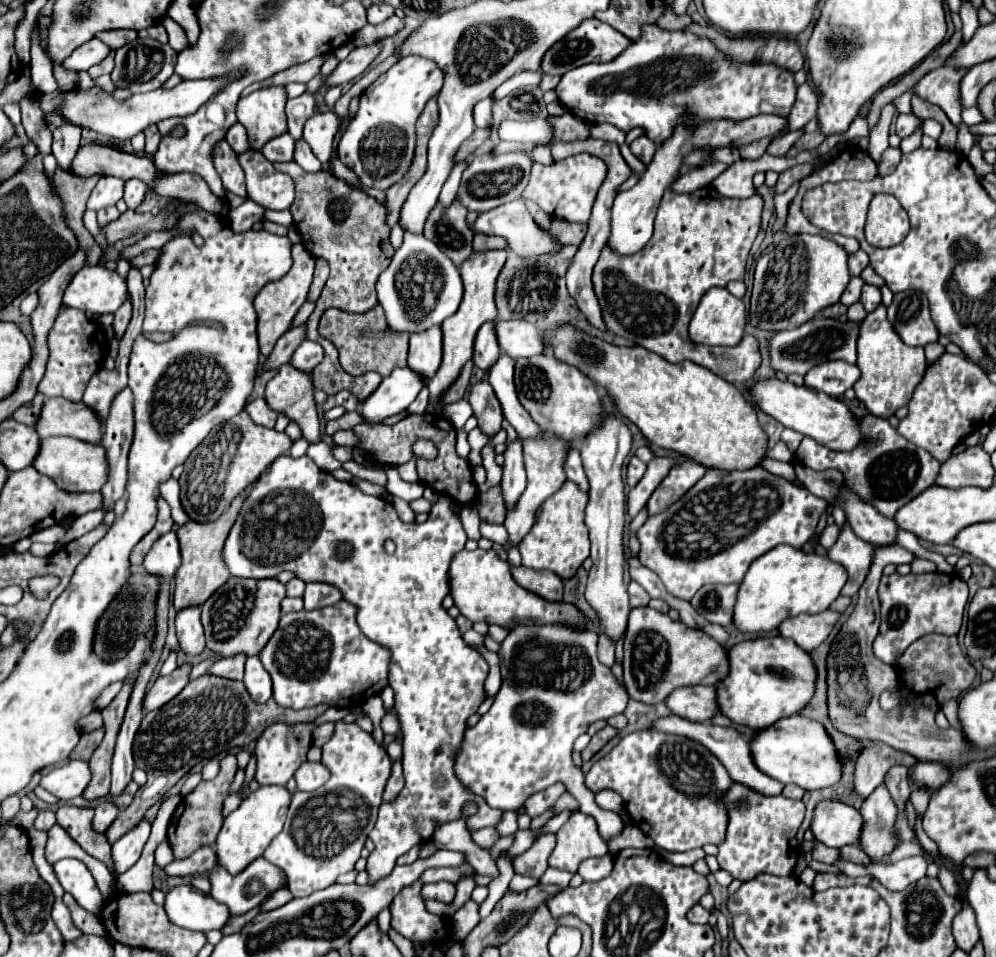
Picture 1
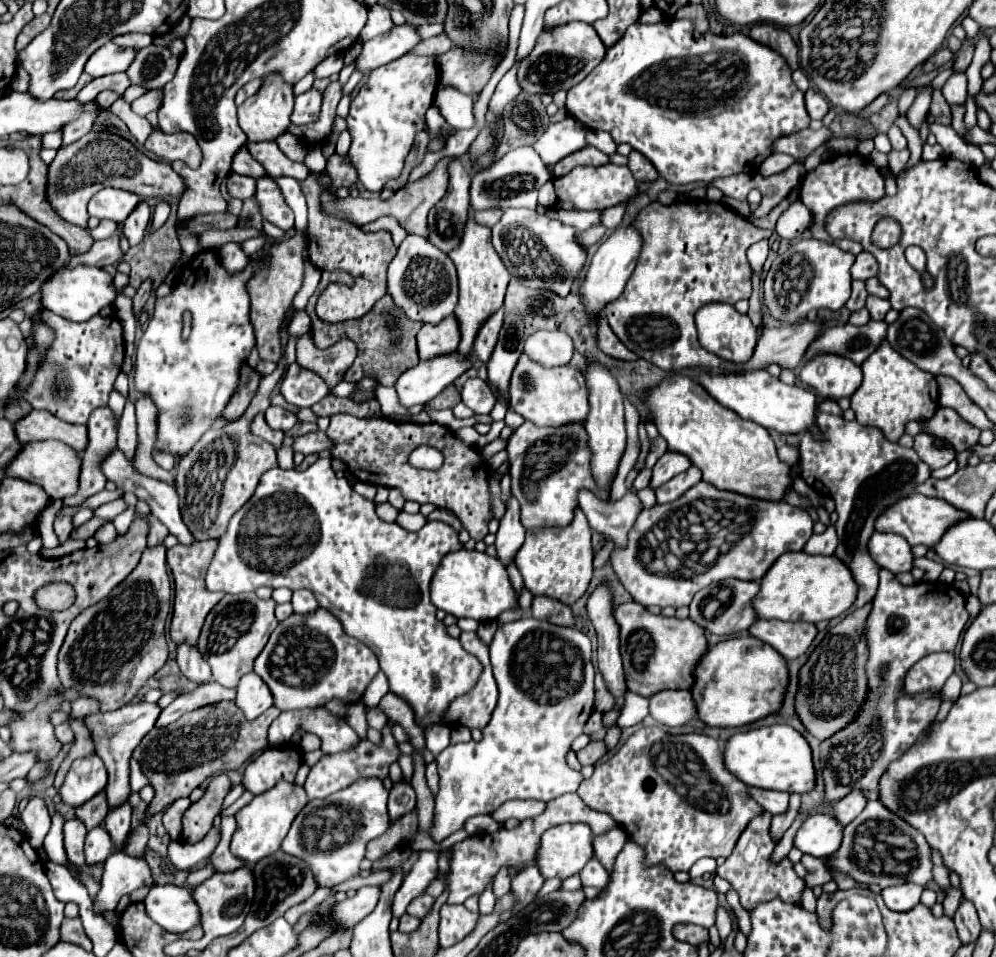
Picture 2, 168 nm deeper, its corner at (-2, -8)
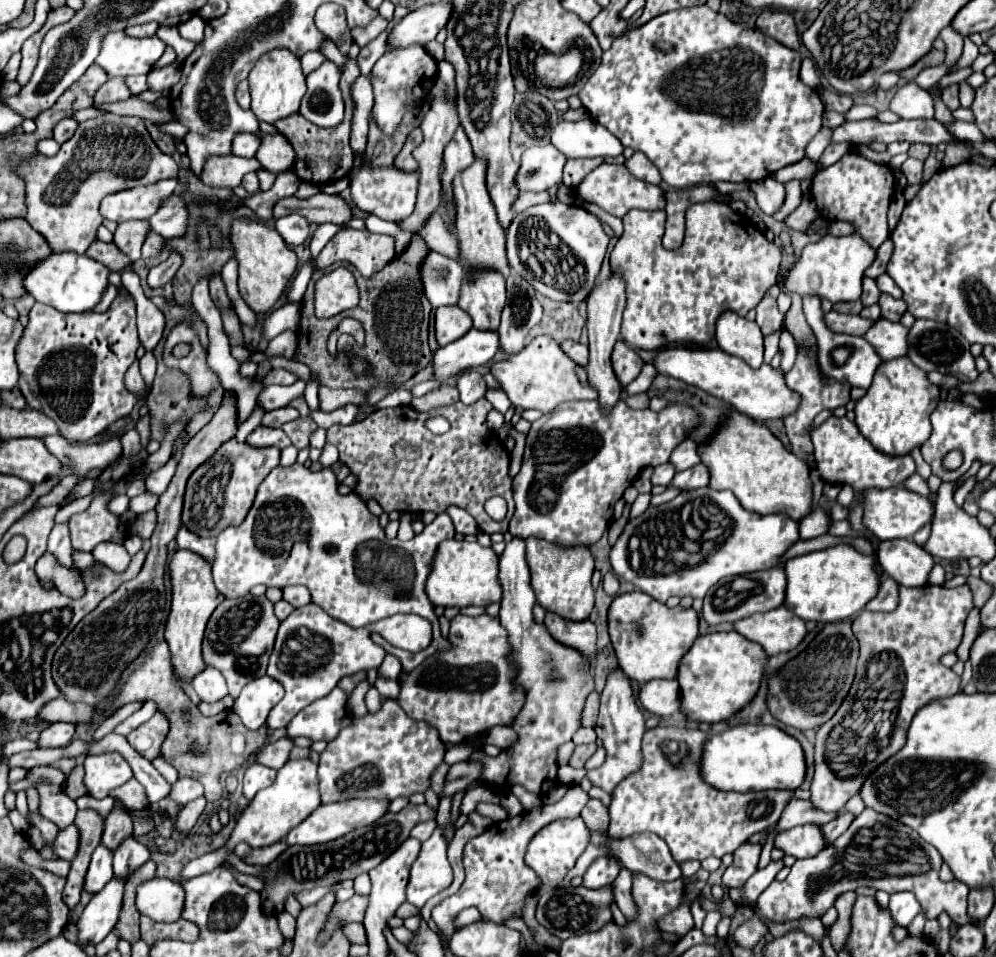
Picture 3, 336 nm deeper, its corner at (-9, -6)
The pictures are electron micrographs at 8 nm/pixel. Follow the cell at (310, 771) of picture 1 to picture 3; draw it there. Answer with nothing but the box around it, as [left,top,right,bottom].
[318,700,446,802]

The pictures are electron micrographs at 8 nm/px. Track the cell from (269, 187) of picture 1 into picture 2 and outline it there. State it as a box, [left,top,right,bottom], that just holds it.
[255,176,293,230]

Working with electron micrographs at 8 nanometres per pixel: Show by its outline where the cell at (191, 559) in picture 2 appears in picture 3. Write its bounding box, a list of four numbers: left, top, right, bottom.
[164,550,224,684]

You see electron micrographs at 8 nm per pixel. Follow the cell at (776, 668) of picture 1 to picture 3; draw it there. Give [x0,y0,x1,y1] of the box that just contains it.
[676,632,766,722]

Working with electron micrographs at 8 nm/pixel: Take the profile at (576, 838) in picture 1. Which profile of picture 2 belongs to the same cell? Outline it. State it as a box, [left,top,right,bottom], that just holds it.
[537,824,593,878]

